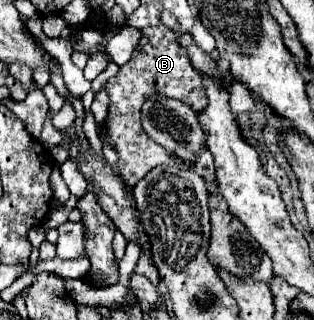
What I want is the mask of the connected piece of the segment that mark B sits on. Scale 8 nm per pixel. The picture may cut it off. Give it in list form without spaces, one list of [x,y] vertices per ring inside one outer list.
[[[145,28],[141,30],[143,36],[141,36],[141,50],[143,54],[139,56],[133,56],[125,66],[119,68],[119,74],[111,78],[111,82],[107,82],[107,92],[109,92],[109,98],[111,98],[111,104],[109,104],[109,120],[107,120],[107,130],[109,130],[109,142],[117,148],[119,152],[119,170],[121,170],[121,176],[125,180],[125,184],[129,186],[135,186],[137,180],[141,180],[153,166],[159,166],[159,164],[171,164],[171,166],[179,166],[179,168],[185,168],[181,166],[173,156],[169,156],[169,152],[165,148],[161,148],[157,142],[153,142],[141,128],[141,120],[139,120],[139,110],[141,110],[141,104],[145,100],[145,96],[153,96],[153,94],[161,94],[161,96],[173,96],[181,102],[187,102],[195,112],[203,110],[207,106],[207,96],[205,96],[205,88],[201,84],[201,76],[199,72],[191,66],[191,60],[185,52],[185,48],[181,48],[181,44],[177,42],[177,34],[169,32],[169,28]]]

